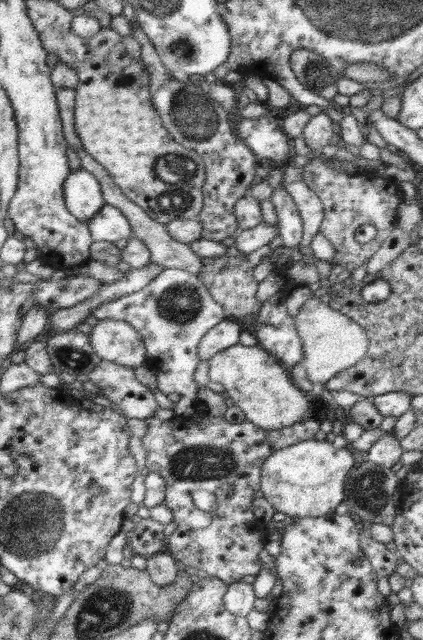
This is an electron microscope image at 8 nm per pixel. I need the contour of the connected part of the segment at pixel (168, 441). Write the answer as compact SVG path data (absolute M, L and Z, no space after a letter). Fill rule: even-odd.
M176 416L165 421L157 417L148 417L146 421L148 432L140 438L140 443L146 450L145 467L166 480L167 495L164 505L171 509L173 522L176 524L176 530L168 537L166 551L182 567L202 570L208 576L216 577L228 585L234 581L241 581L244 576L258 575L263 569L259 554L265 547L268 525L254 516L252 503L260 491L262 465L274 451L314 438L320 429L320 423L302 421L290 427L268 431L248 420L244 423L228 423L225 417ZM196 490L206 490L216 496L216 511L205 513L193 505L192 493Z

